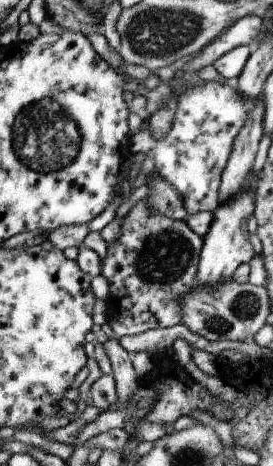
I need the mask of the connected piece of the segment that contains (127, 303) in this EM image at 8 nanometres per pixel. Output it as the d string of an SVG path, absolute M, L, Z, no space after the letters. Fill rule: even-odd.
M144 198L131 206L122 218L117 244L106 246L105 258L100 259L100 274L109 280L109 296L105 300L107 323L116 337L121 338L125 334L135 336L151 328L181 324L181 296L187 294L196 284L201 246L202 237L191 232L184 220L171 220L168 216L149 212Z

